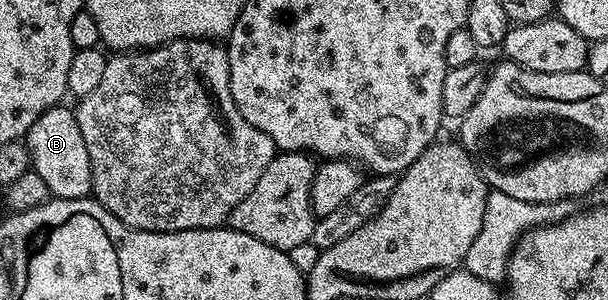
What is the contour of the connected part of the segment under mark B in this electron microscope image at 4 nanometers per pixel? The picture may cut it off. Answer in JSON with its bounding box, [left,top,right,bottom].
[25,103,93,199]

